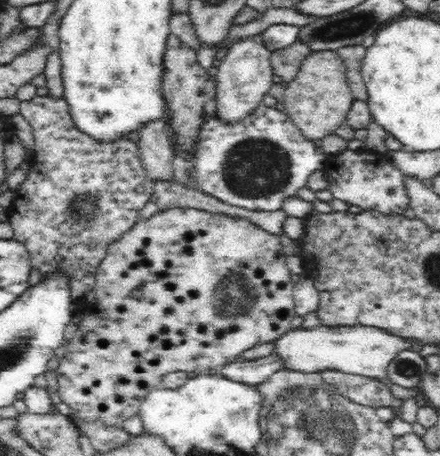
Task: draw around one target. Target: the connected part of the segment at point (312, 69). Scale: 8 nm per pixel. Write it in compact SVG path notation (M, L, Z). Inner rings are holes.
M336 51L311 52L302 61L299 72L292 81L288 82L283 99L283 112L297 125L300 131L310 141L321 140L322 138L334 134L338 126L345 124L348 112L352 112L356 100L351 94L346 83L346 68L343 59Z

